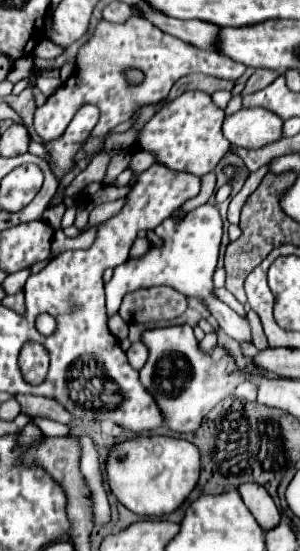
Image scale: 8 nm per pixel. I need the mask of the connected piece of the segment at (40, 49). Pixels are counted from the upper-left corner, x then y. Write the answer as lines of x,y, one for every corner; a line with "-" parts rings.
43,39
43,41
33,49
33,53
31,53
31,55
39,57
39,59
55,59
55,57
57,57
57,55
61,55
61,53
63,53
63,49
61,49
61,47
57,47
57,45
53,45
51,41

